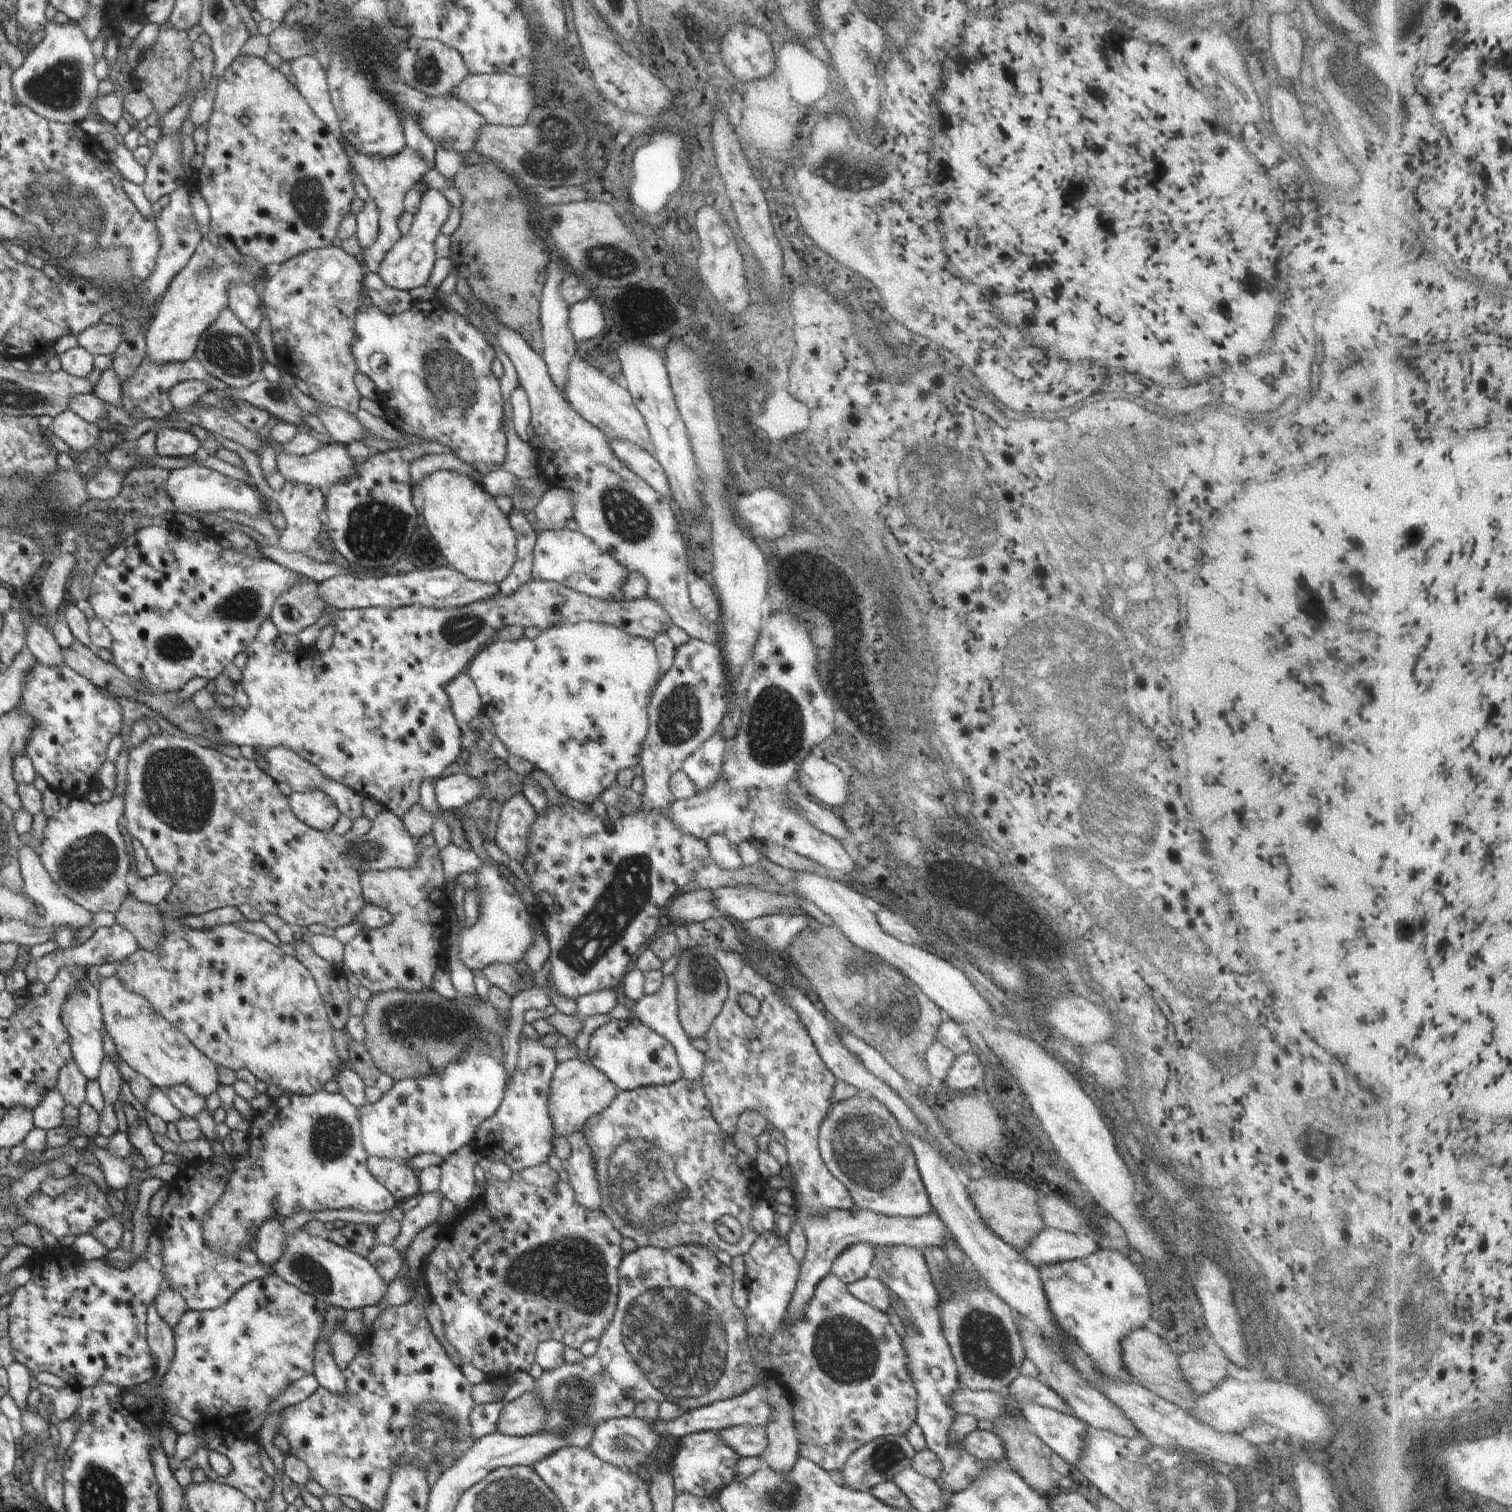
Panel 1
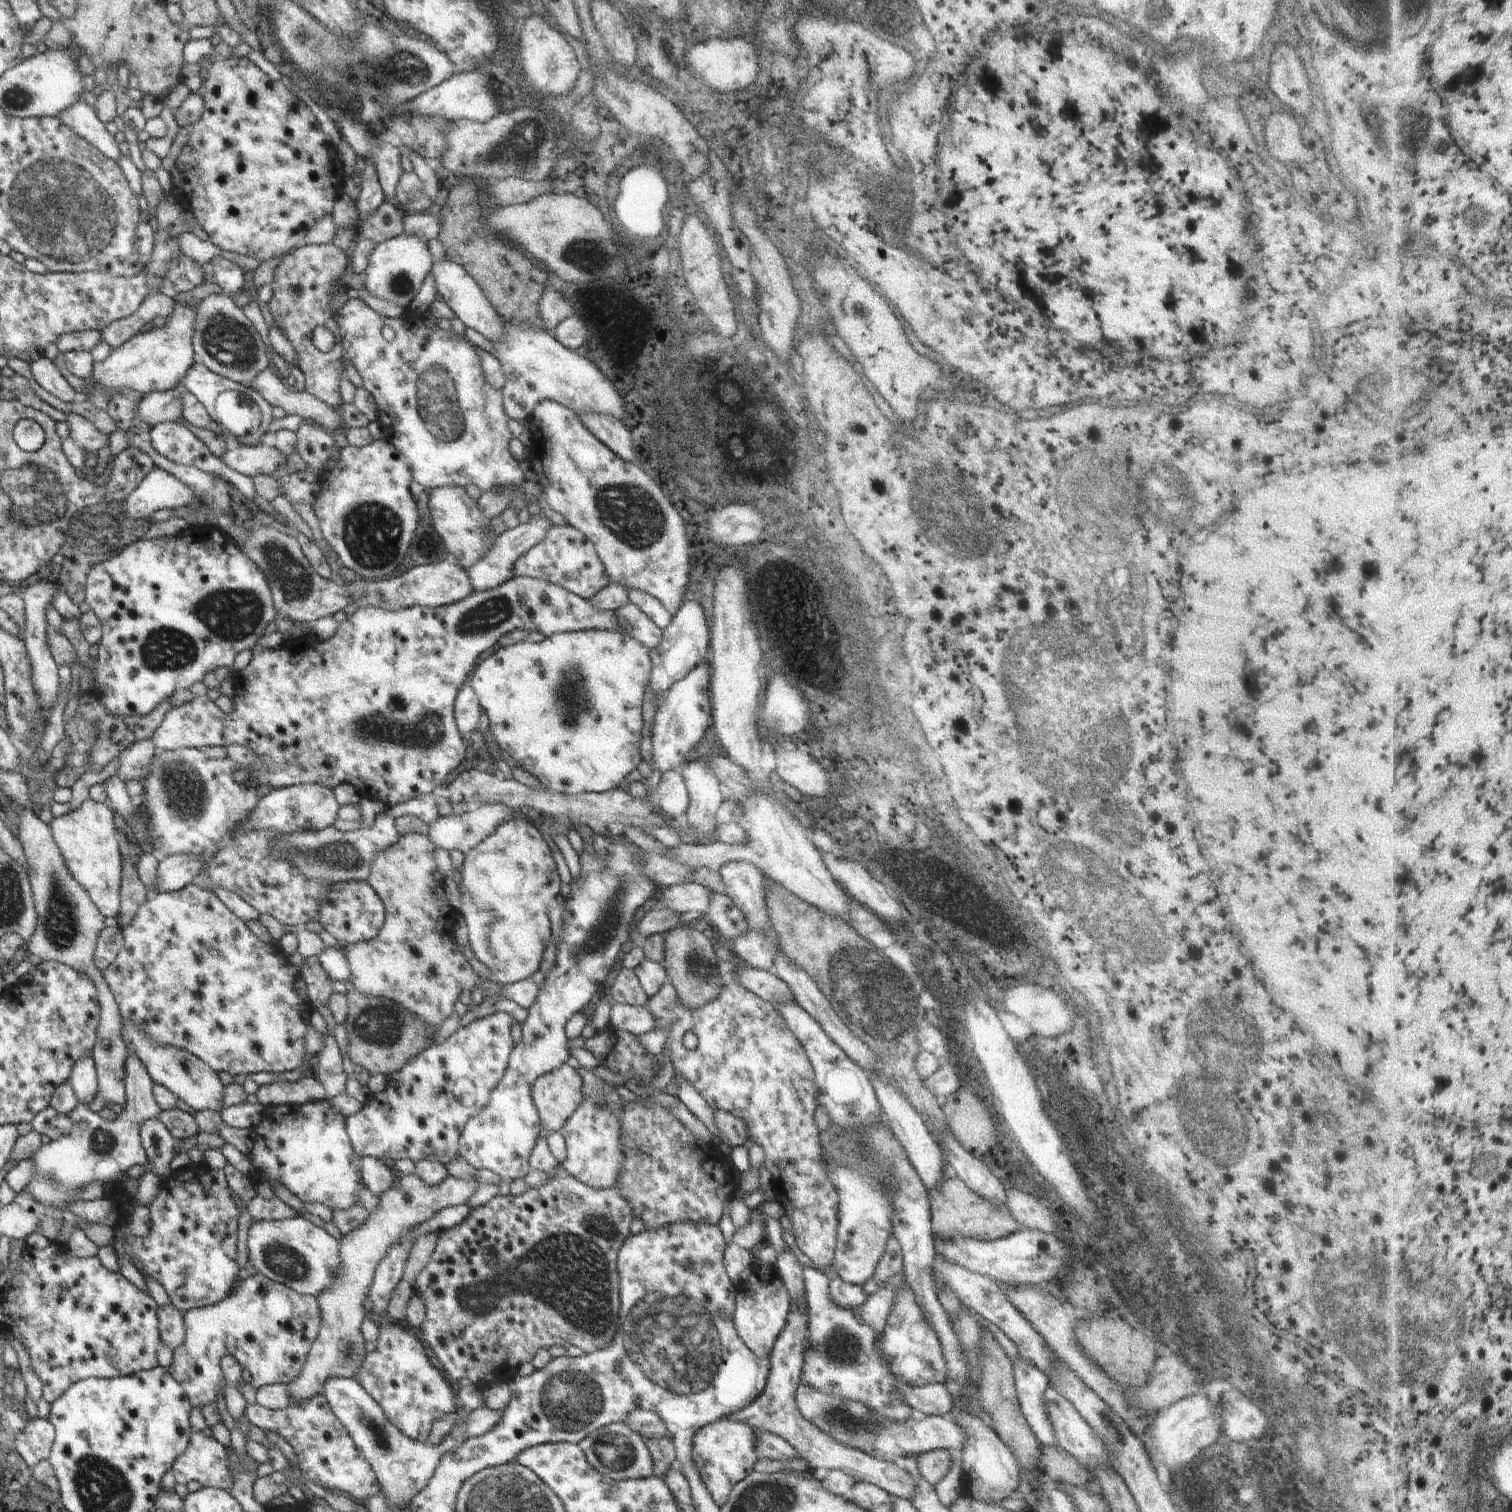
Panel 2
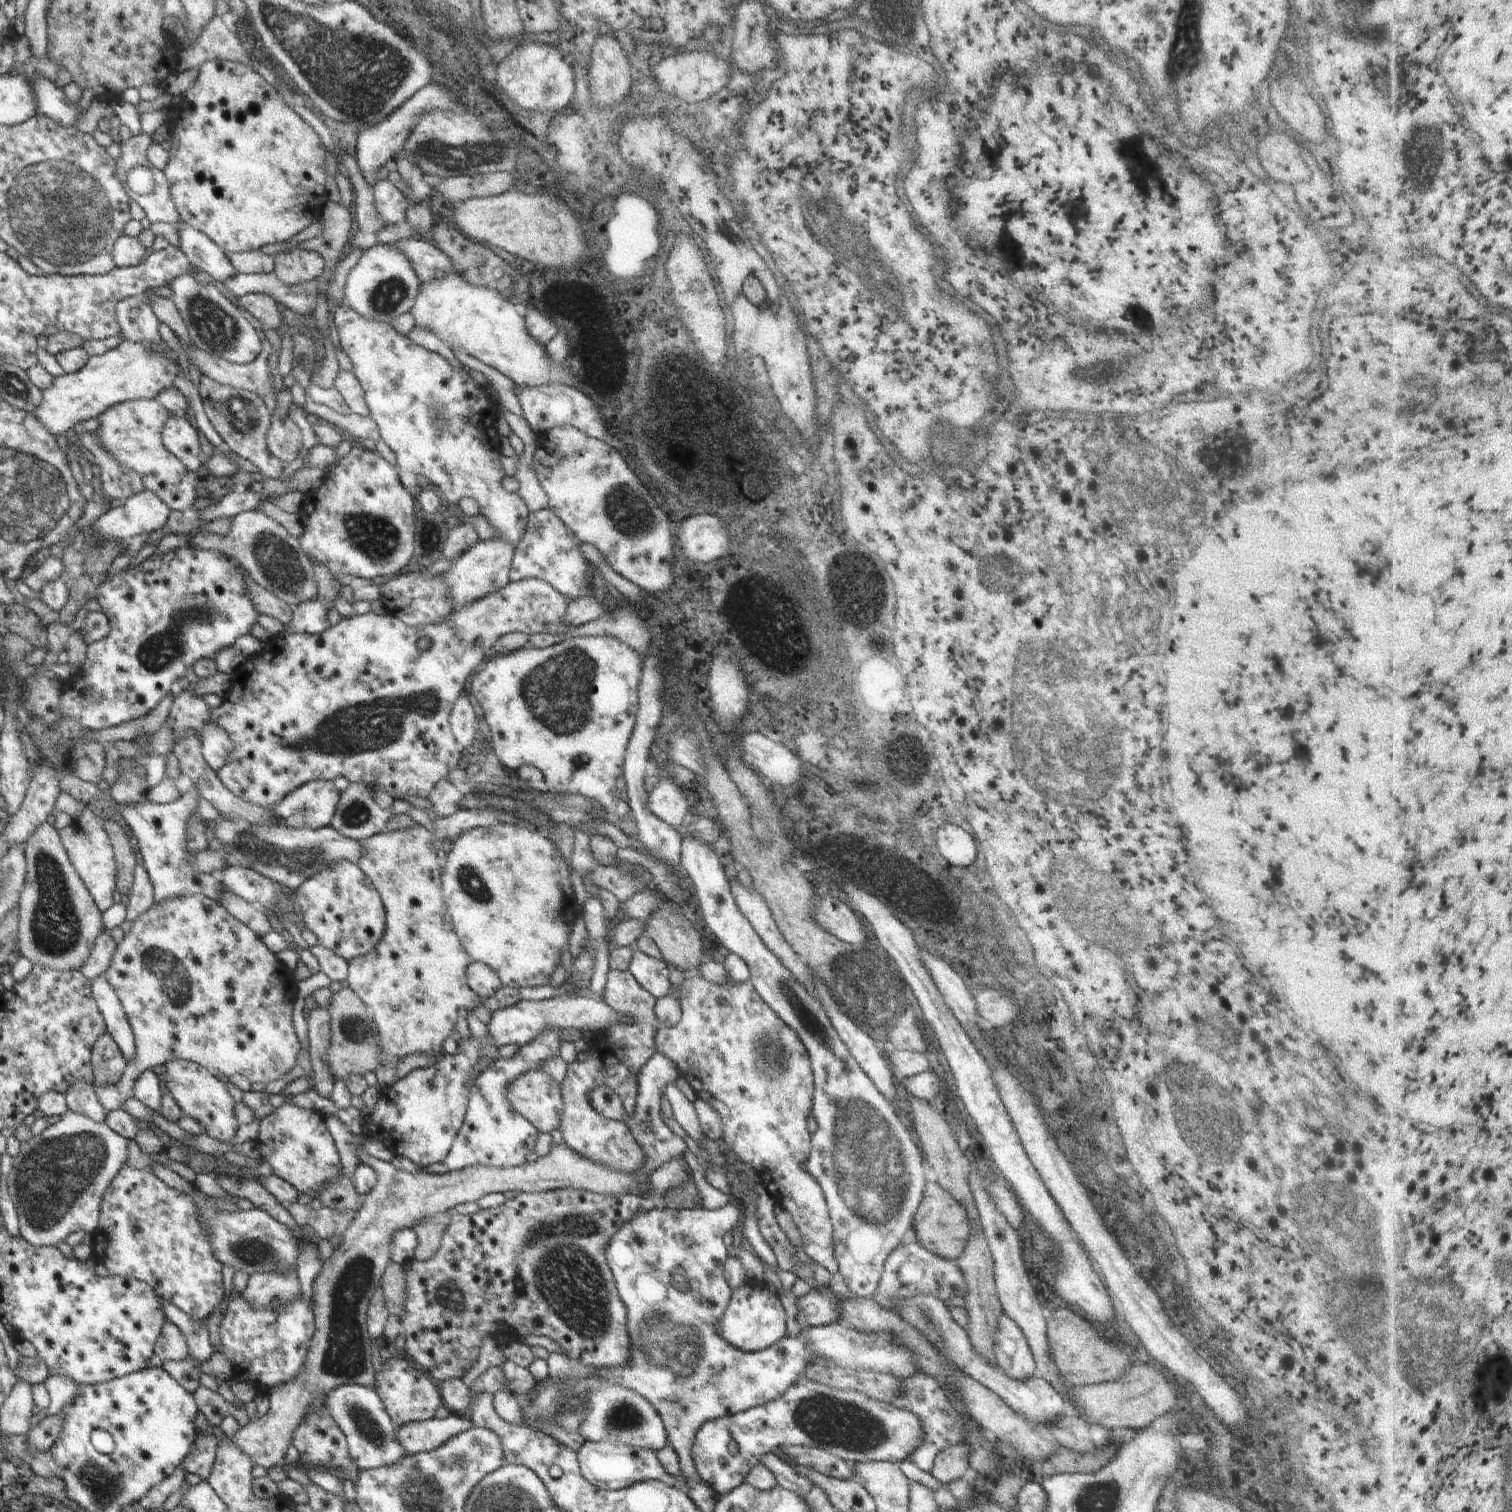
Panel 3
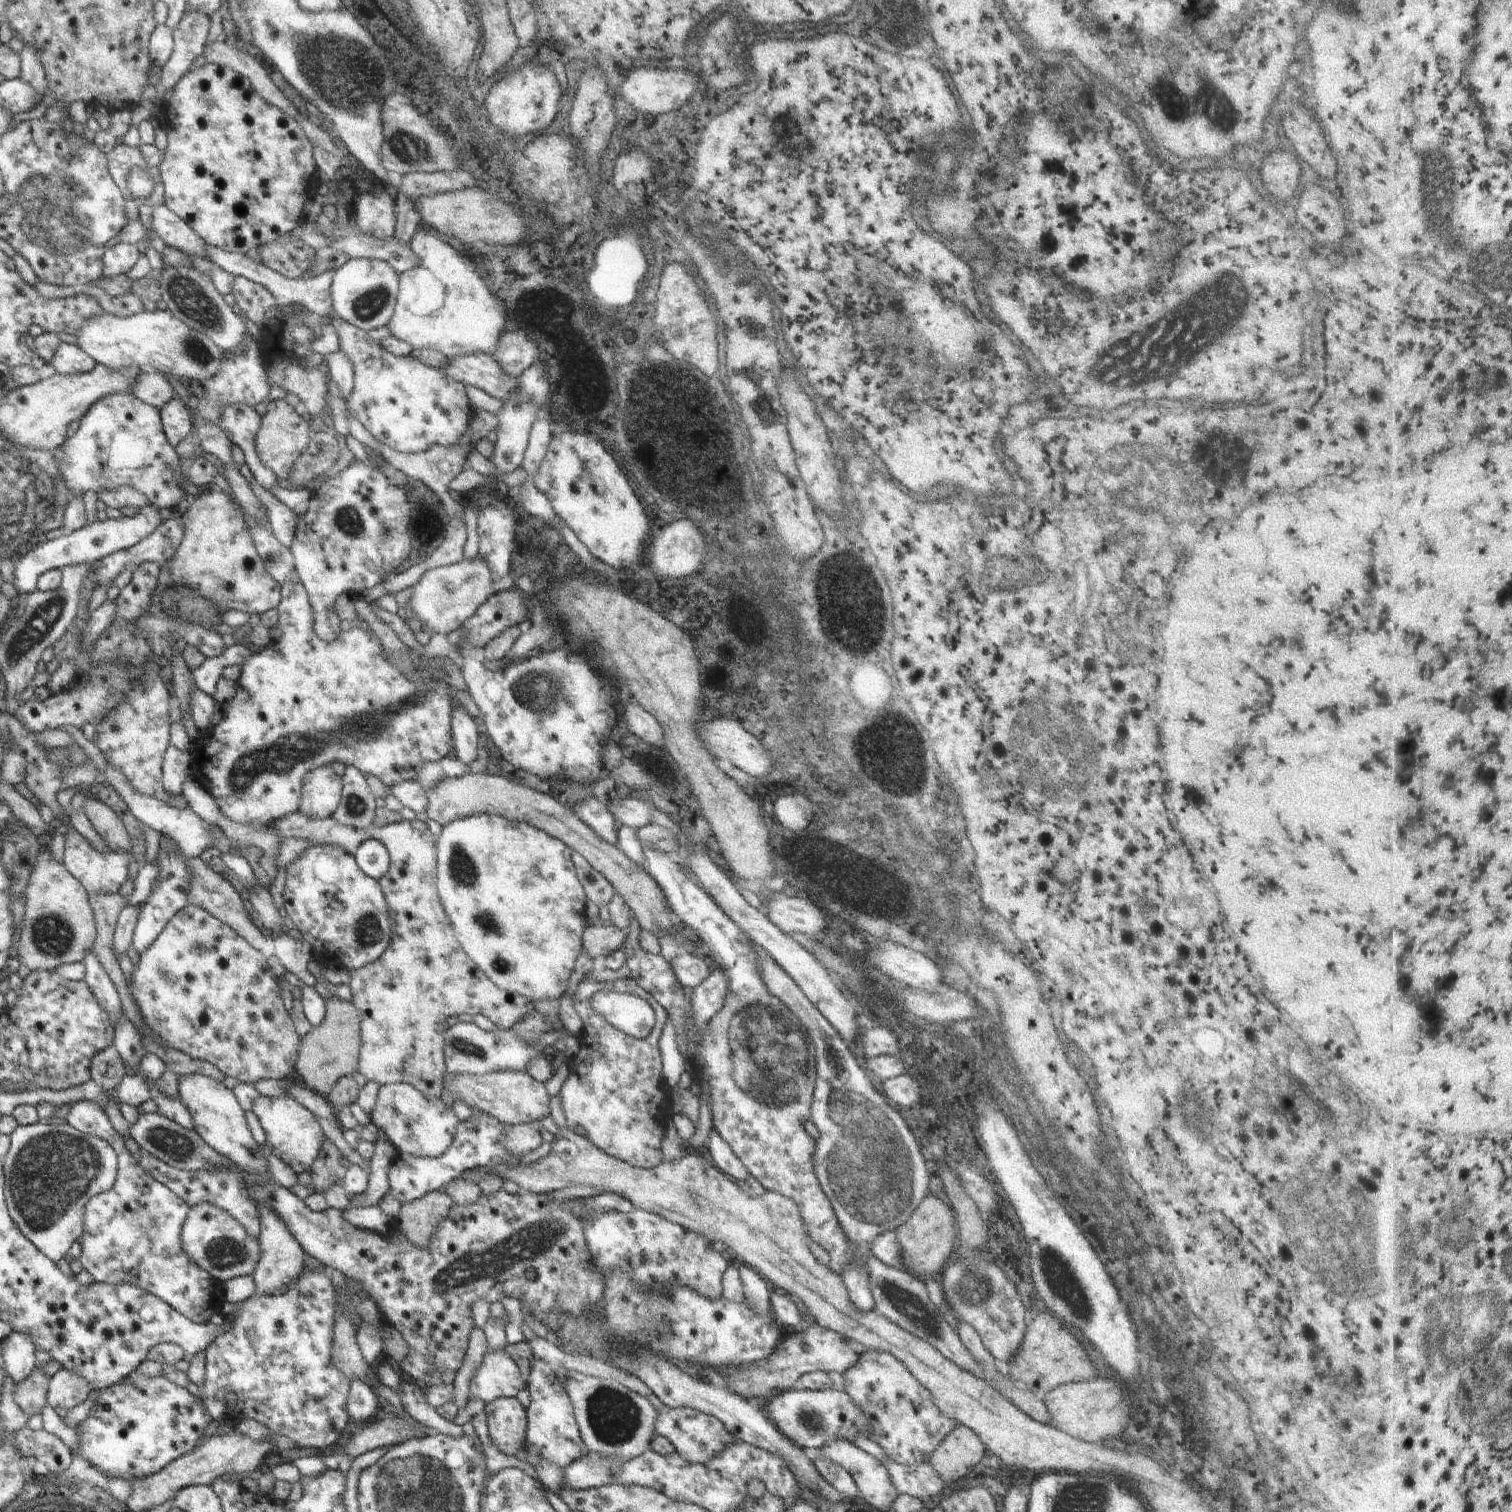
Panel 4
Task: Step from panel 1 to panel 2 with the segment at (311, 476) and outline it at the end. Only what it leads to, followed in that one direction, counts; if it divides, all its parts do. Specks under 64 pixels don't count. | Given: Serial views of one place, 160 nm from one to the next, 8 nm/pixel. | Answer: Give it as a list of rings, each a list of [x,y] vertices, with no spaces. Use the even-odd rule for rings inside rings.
[[[238,446],[237,448],[226,448],[226,452],[220,458],[224,466],[248,477],[256,477],[258,474],[272,474],[286,466],[286,456],[278,452],[274,446]]]

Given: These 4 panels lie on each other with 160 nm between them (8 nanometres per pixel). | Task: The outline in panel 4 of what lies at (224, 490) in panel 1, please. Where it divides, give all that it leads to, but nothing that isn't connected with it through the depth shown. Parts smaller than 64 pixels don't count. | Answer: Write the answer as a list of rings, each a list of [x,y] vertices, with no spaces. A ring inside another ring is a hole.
[[[153,505],[142,506],[140,512],[135,516],[123,517],[119,520],[110,519],[96,520],[93,524],[88,524],[80,530],[63,535],[57,540],[48,540],[37,547],[28,547],[24,556],[20,554],[13,559],[14,563],[14,588],[21,594],[30,594],[37,591],[38,578],[48,572],[48,570],[60,569],[66,566],[76,566],[76,564],[90,564],[91,566],[98,560],[113,554],[114,552],[135,546],[152,534],[162,523],[161,512]]]

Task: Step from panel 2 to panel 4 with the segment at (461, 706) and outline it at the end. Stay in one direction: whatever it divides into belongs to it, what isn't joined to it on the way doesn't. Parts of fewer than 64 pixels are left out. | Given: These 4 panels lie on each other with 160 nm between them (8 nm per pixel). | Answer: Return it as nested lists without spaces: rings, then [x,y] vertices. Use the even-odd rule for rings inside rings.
[[[461,706],[454,707],[451,712],[450,738],[454,744],[453,757],[466,766],[476,760],[478,756],[479,728],[473,718],[470,718]]]

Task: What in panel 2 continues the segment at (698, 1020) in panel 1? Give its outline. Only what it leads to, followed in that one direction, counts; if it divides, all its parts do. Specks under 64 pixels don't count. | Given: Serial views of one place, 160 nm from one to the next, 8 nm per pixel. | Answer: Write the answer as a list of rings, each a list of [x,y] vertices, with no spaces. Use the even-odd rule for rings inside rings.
[[[684,925],[676,926],[673,930],[668,930],[665,936],[662,935],[662,942],[663,966],[668,972],[669,984],[674,986],[682,1006],[694,1010],[720,996],[722,988],[720,982],[723,975],[721,964],[717,961],[710,940],[702,932]]]

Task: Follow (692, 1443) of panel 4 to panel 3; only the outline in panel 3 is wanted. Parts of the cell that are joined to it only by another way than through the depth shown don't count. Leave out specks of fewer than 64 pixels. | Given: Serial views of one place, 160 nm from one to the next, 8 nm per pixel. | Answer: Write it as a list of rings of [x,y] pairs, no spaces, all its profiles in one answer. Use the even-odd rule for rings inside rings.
[[[801,1375],[796,1384],[792,1384],[774,1401],[716,1420],[706,1420],[696,1432],[692,1444],[692,1460],[702,1481],[712,1488],[717,1497],[722,1497],[743,1484],[750,1468],[758,1465],[764,1454],[774,1452],[778,1447],[804,1446],[808,1449],[821,1449],[848,1464],[868,1460],[896,1463],[907,1460],[918,1446],[922,1446],[922,1442],[924,1430],[916,1414],[896,1408],[894,1404],[867,1398],[857,1391],[828,1388]]]

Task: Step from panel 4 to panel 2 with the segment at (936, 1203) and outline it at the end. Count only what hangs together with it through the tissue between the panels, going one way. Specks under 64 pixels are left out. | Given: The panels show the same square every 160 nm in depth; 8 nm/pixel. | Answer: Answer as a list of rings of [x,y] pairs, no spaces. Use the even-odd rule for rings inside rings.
[[[953,1175],[928,1191],[928,1202],[930,1202],[931,1226],[936,1238],[954,1240],[956,1236],[966,1236],[974,1240],[994,1241],[1023,1230],[1005,1205],[994,1206],[992,1202],[978,1196]]]

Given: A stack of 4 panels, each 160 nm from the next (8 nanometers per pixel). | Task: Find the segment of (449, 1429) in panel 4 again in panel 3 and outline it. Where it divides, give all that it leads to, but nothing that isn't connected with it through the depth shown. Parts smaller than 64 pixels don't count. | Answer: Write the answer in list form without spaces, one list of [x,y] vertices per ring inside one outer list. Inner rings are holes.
[[[404,1352],[400,1354],[401,1356],[392,1355],[390,1359],[382,1362],[382,1370],[375,1372],[375,1392],[380,1396],[388,1417],[396,1426],[434,1419],[437,1409],[443,1406],[436,1383],[424,1372],[416,1370],[411,1362],[408,1362]]]

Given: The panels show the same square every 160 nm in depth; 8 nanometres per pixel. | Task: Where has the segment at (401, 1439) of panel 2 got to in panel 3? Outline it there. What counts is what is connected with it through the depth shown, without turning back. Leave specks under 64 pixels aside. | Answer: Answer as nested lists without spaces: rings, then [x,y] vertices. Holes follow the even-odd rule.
[[[358,1384],[340,1386],[328,1394],[326,1404],[330,1408],[330,1419],[346,1438],[348,1456],[352,1458],[356,1468],[376,1469],[380,1466],[392,1466],[400,1460],[400,1456],[406,1456],[406,1450],[398,1446],[400,1442],[396,1438],[397,1426],[388,1417],[386,1408],[375,1390]]]

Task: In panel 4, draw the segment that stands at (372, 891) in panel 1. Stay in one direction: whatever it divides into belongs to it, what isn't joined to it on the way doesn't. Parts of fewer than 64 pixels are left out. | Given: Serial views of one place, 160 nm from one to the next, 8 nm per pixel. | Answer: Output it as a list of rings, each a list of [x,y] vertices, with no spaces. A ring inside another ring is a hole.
[[[300,812],[288,814],[268,826],[268,832],[280,837],[308,840],[314,844],[332,844],[340,846],[348,853],[354,854],[360,845],[368,839],[382,843],[390,854],[388,872],[379,880],[382,892],[390,910],[390,944],[375,963],[368,964],[360,970],[351,972],[348,986],[352,991],[352,1004],[358,1010],[360,1018],[360,1053],[358,1054],[358,1071],[366,1082],[386,1085],[406,1083],[420,1090],[428,1100],[441,1098],[444,1086],[445,1062],[444,1044],[441,1034],[447,1030],[446,1018],[469,1014],[474,1017],[481,1014],[495,1024],[498,1029],[510,1029],[518,1020],[526,1018],[536,1008],[536,1003],[518,994],[511,994],[495,986],[470,956],[464,952],[455,938],[456,932],[440,903],[436,889],[437,846],[436,836],[432,834],[427,823],[418,819],[402,820],[387,826],[353,828],[338,824],[334,818],[310,818]]]

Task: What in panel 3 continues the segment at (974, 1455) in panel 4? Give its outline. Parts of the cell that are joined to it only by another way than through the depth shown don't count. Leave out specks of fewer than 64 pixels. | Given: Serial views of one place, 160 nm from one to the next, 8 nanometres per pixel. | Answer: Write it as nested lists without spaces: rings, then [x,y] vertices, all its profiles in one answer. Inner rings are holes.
[[[954,1444],[942,1450],[934,1460],[930,1474],[940,1483],[947,1484],[962,1479],[970,1466],[968,1460],[968,1446],[966,1444]]]

